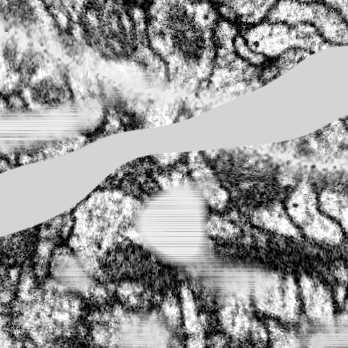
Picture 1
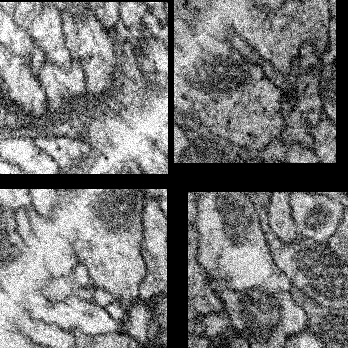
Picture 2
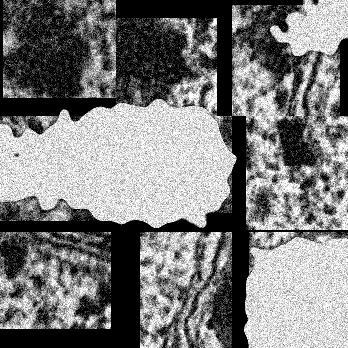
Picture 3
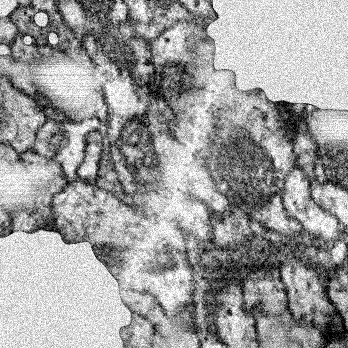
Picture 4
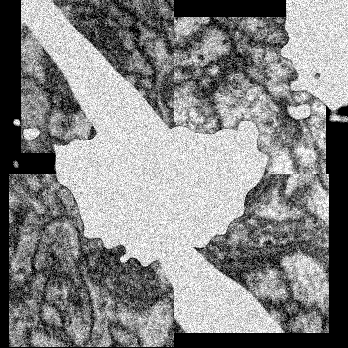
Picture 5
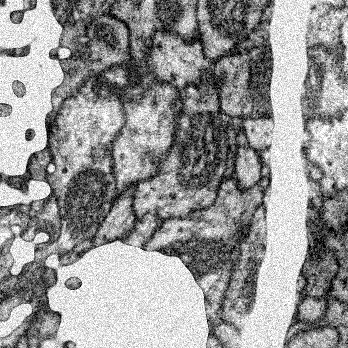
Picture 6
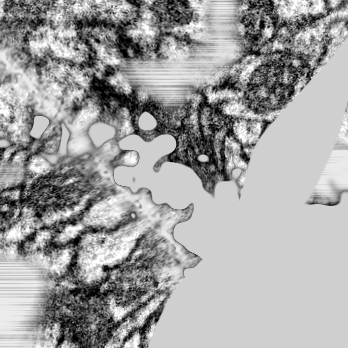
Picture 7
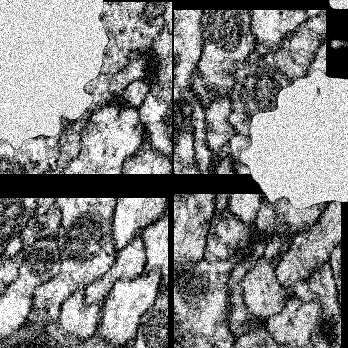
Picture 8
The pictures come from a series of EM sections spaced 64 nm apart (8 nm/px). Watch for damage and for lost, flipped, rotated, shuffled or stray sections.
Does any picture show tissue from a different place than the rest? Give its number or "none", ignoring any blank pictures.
3

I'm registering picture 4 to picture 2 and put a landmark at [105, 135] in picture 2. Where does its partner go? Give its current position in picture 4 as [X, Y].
[229, 218]

